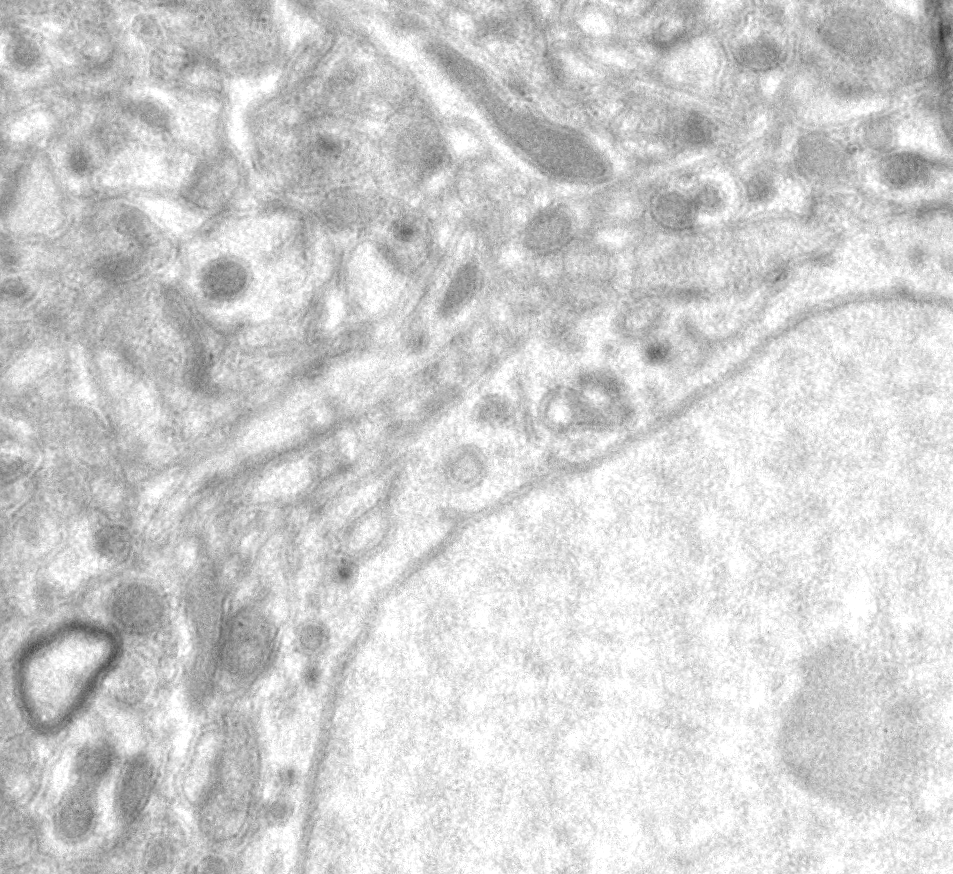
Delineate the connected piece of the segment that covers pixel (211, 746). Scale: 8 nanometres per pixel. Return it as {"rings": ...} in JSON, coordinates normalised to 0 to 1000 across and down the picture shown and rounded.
{"rings":[[[234,834],[217,836],[211,841],[206,852],[192,892],[193,910],[205,924],[212,923],[225,897],[235,840]]]}

